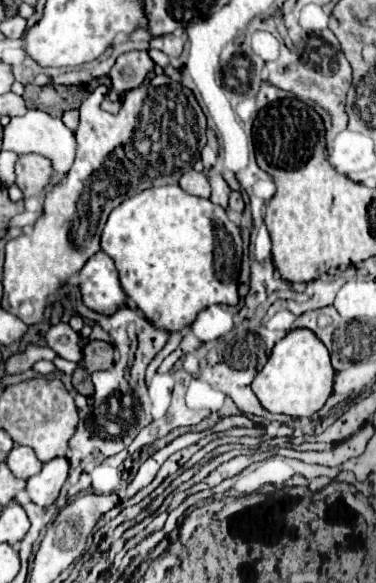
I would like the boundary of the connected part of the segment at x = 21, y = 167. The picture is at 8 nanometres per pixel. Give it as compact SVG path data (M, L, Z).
M22 154L16 162L16 186L22 190L24 198L38 196L52 178L52 164L48 158L38 154Z

